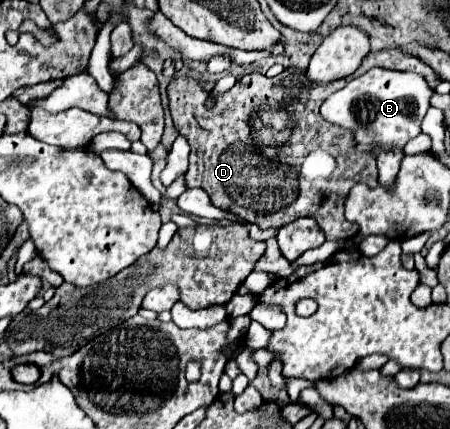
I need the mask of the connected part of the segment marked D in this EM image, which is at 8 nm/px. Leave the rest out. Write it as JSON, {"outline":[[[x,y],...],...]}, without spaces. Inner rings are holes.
{"outline":[[[285,69],[273,79],[247,73],[217,97],[189,75],[171,79],[167,97],[173,125],[191,145],[189,171],[185,173],[187,189],[205,189],[215,207],[231,211],[261,229],[279,229],[299,217],[315,217],[329,241],[357,235],[359,225],[345,219],[343,205],[355,183],[377,187],[375,155],[359,151],[351,131],[321,117],[319,107],[331,93],[327,87],[327,83],[307,81],[305,73],[293,69]],[[209,97],[213,97],[213,107],[205,107]],[[265,101],[289,105],[295,117],[297,127],[287,147],[259,151],[259,147],[251,143],[249,119],[255,107]],[[319,139],[323,139],[323,153],[319,153]],[[323,195],[327,195],[327,199],[323,199]]]}

